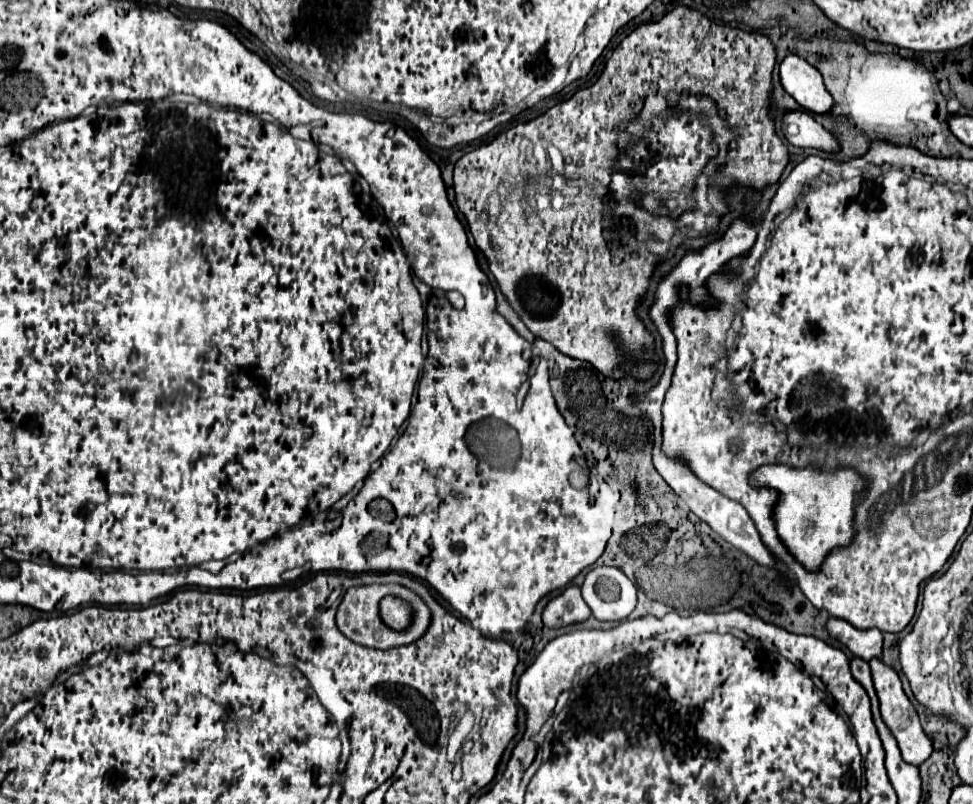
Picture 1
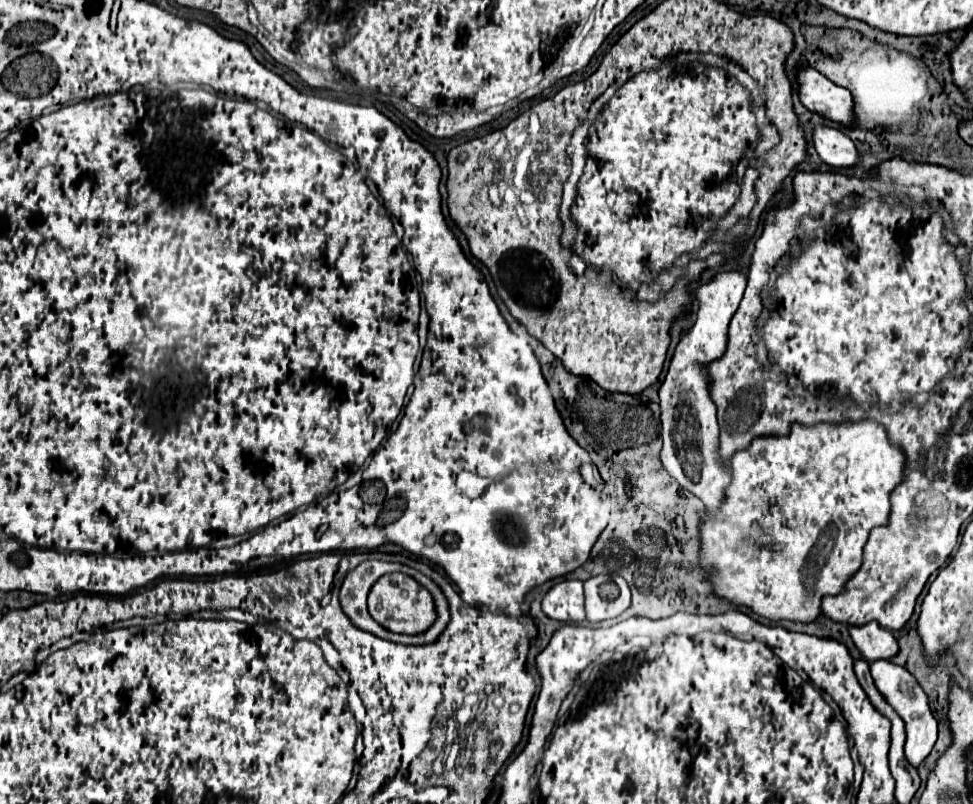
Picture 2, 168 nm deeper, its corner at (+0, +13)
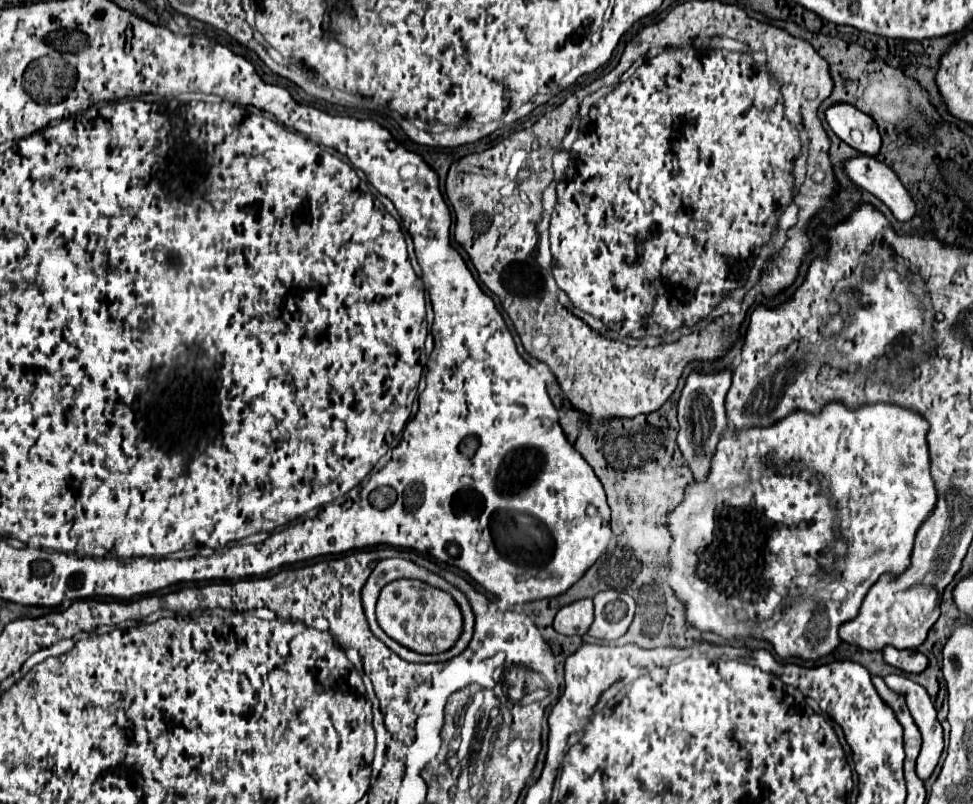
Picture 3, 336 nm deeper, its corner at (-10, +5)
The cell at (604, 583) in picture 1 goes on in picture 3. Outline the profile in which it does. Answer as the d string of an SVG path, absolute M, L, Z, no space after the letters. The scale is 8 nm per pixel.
M605 590L599 592L593 598L593 602L595 602L595 622L591 624L587 634L597 640L609 642L621 638L633 620L635 612L633 598L617 590Z

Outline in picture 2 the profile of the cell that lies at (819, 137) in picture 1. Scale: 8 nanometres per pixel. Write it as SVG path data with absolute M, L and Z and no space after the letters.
M831 126L813 128L813 144L823 162L835 168L857 164L857 148L849 136Z

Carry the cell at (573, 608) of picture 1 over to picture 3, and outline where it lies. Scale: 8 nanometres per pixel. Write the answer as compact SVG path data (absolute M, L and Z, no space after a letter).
M577 600L569 606L563 606L553 622L553 628L565 636L583 636L593 622L593 600Z

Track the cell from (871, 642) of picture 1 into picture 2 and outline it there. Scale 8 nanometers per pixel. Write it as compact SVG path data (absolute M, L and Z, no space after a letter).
M869 622L869 624L857 626L857 628L849 626L849 634L851 634L855 646L859 648L859 652L863 654L863 658L869 662L879 660L879 658L891 658L899 650L893 634L889 630L881 630L881 626L877 626L877 622Z

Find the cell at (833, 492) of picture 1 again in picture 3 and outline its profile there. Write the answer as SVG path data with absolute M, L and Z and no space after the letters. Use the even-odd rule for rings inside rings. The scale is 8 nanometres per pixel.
M827 402L819 414L811 414L805 410L795 410L789 416L785 416L783 420L775 422L769 428L749 428L749 430L735 430L735 428L727 428L721 434L721 440L717 444L717 450L713 454L713 462L711 462L711 470L709 476L705 478L705 482L697 482L685 488L685 498L683 502L669 514L667 518L667 528L673 536L671 548L669 548L669 560L667 560L667 584L673 590L675 598L685 606L685 620L691 628L699 630L699 632L715 632L719 636L723 636L725 640L741 640L743 634L757 634L759 638L765 638L767 642L775 642L775 652L785 660L789 656L801 658L801 660L817 660L817 640L819 640L819 658L831 654L839 644L839 626L853 620L859 614L861 602L867 596L869 588L883 576L883 574L891 574L893 578L901 576L909 566L909 558L911 558L911 550L913 550L913 540L915 534L919 530L919 526L931 516L931 510L935 508L935 500L937 500L937 490L935 490L935 482L931 476L931 458L929 458L929 446L927 446L927 432L929 432L929 422L915 410L911 408L903 408L897 404L887 404L887 402L877 402L877 404L863 404L859 408L847 408L841 402ZM771 450L771 454L767 454ZM767 456L767 458L765 458ZM799 464L799 466L793 466ZM763 468L763 470L761 470ZM841 518L841 530L839 520ZM843 532L843 536L841 534ZM673 550L673 554L671 554ZM810 557L810 558L809 558ZM837 564L845 567L845 576L843 578L835 578L835 575L825 570L828 565ZM823 574L827 575L827 584L823 582ZM703 582L707 582L707 586L711 586L713 590L703 590ZM804 594L811 595L805 598L797 598L789 608L785 608L783 612L783 620L777 620L775 626L765 628L765 620L767 618L775 618L775 614L779 612L777 608L783 608L785 600L800 597ZM815 595L815 596L814 596ZM823 598L823 600L821 600ZM731 606L735 606L735 610L739 610L739 614L743 614L743 618L747 618L747 622L737 622L733 618ZM761 622L761 624L757 624ZM737 634L737 638L735 638Z

